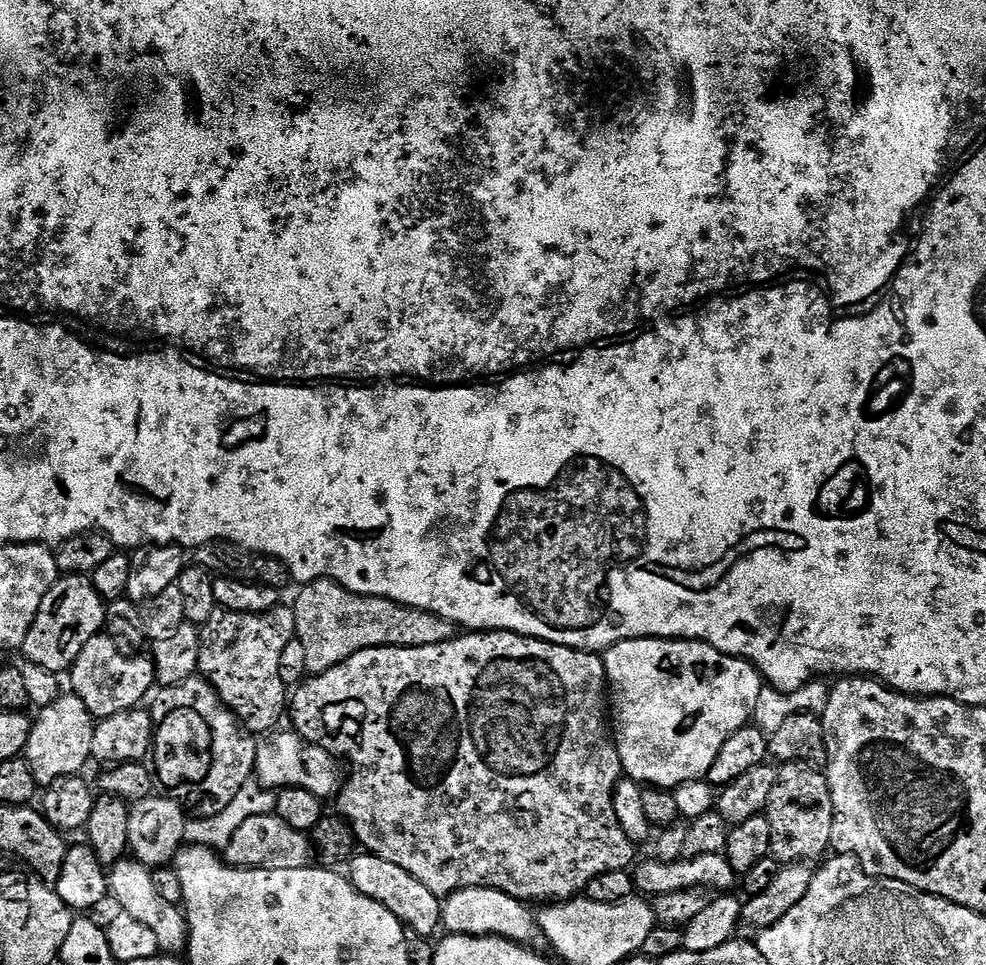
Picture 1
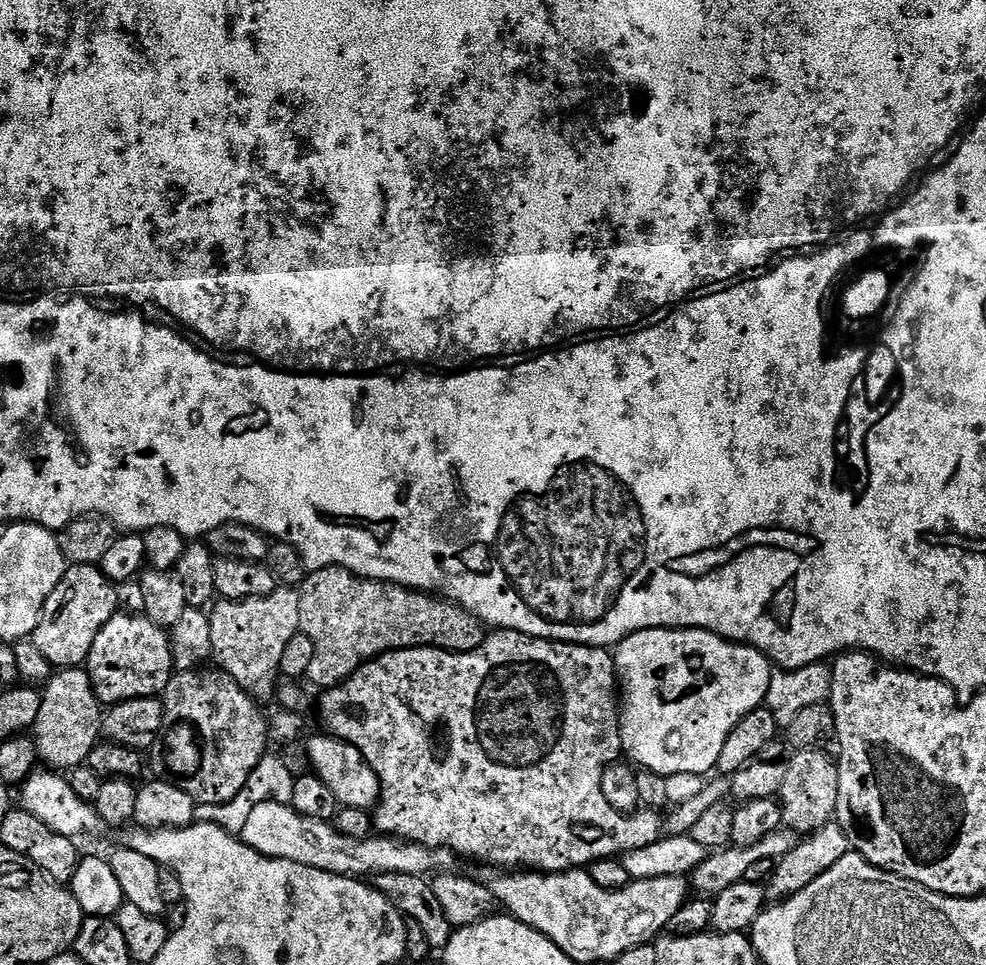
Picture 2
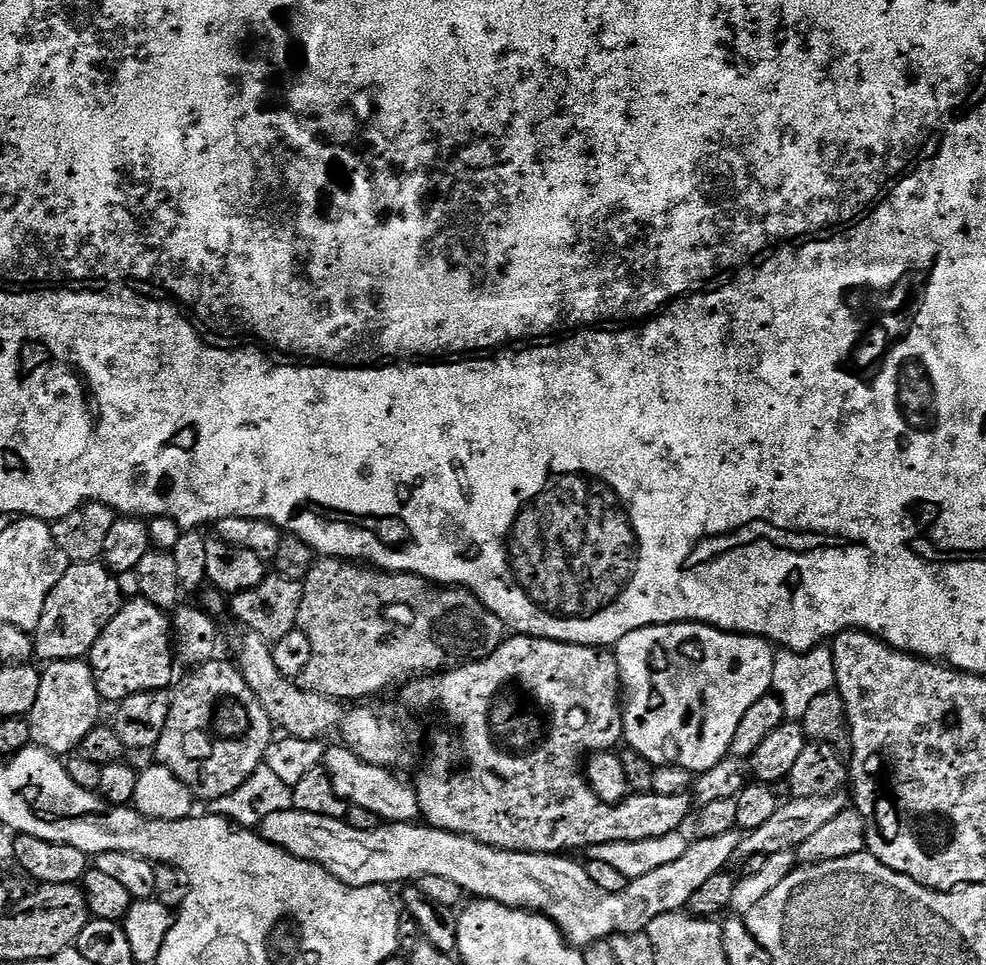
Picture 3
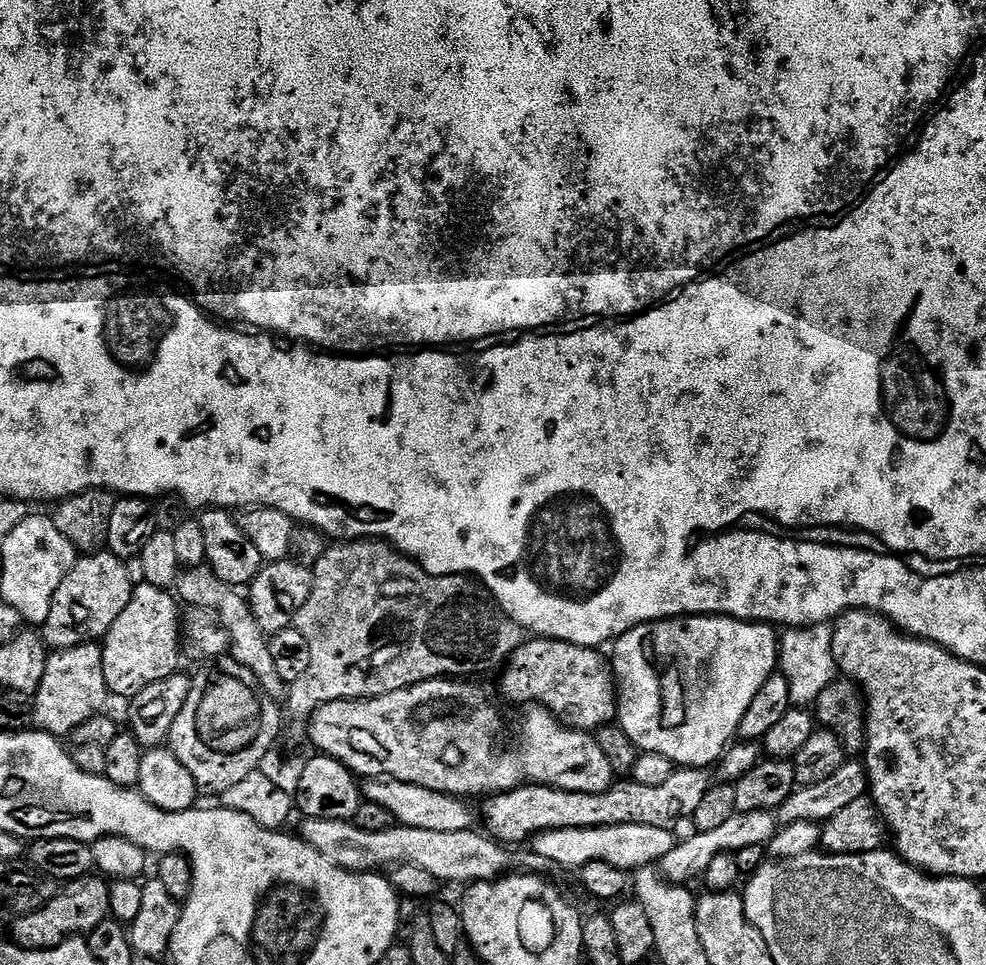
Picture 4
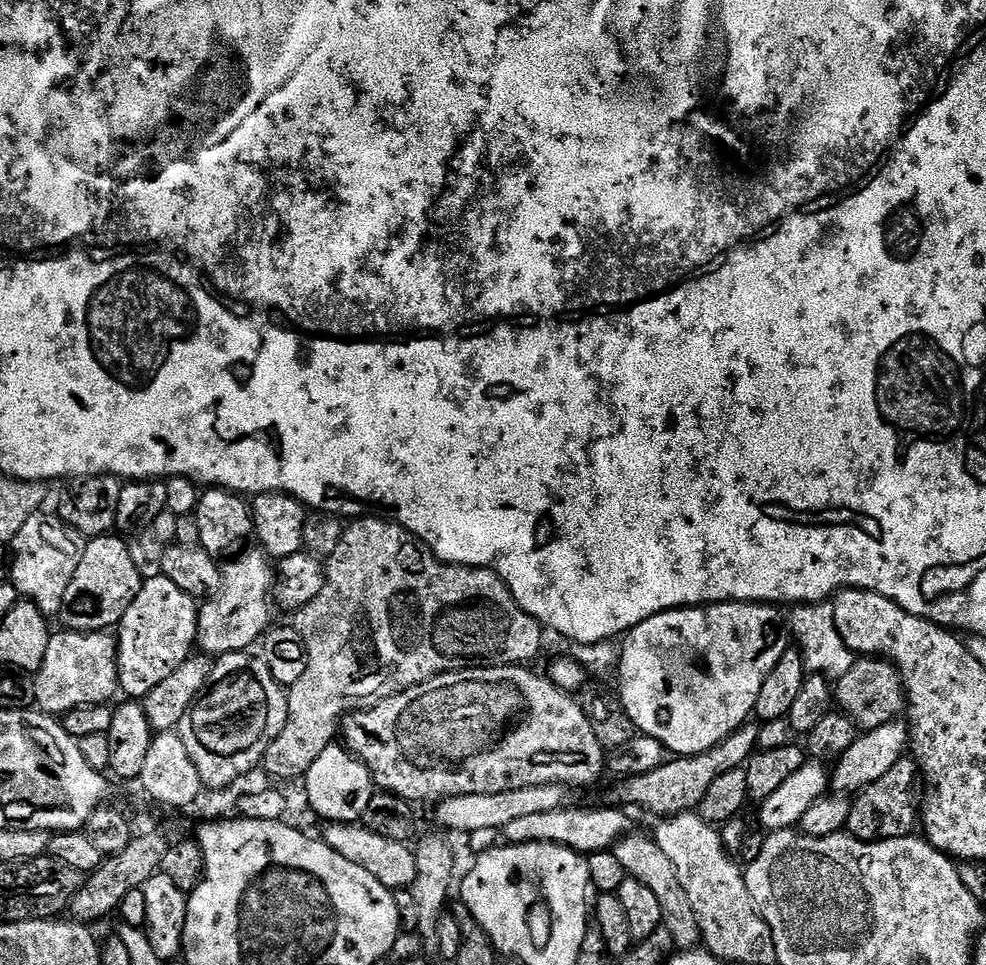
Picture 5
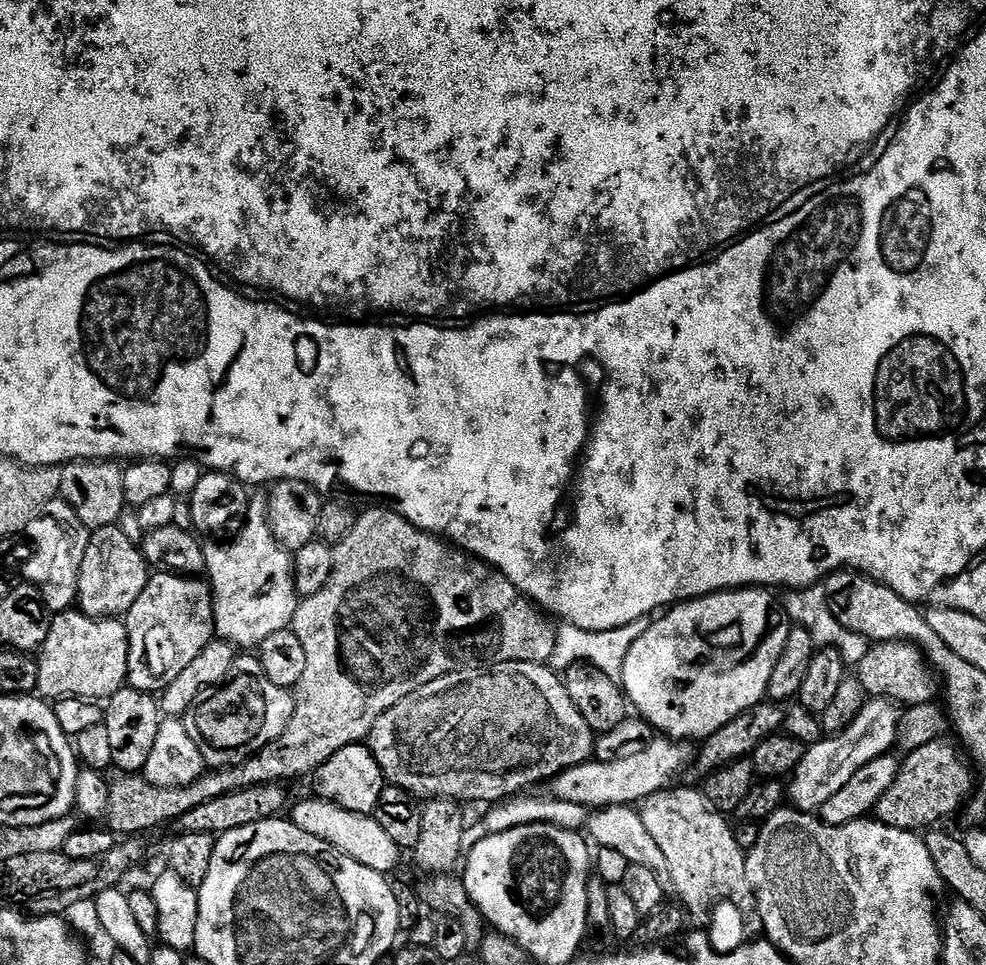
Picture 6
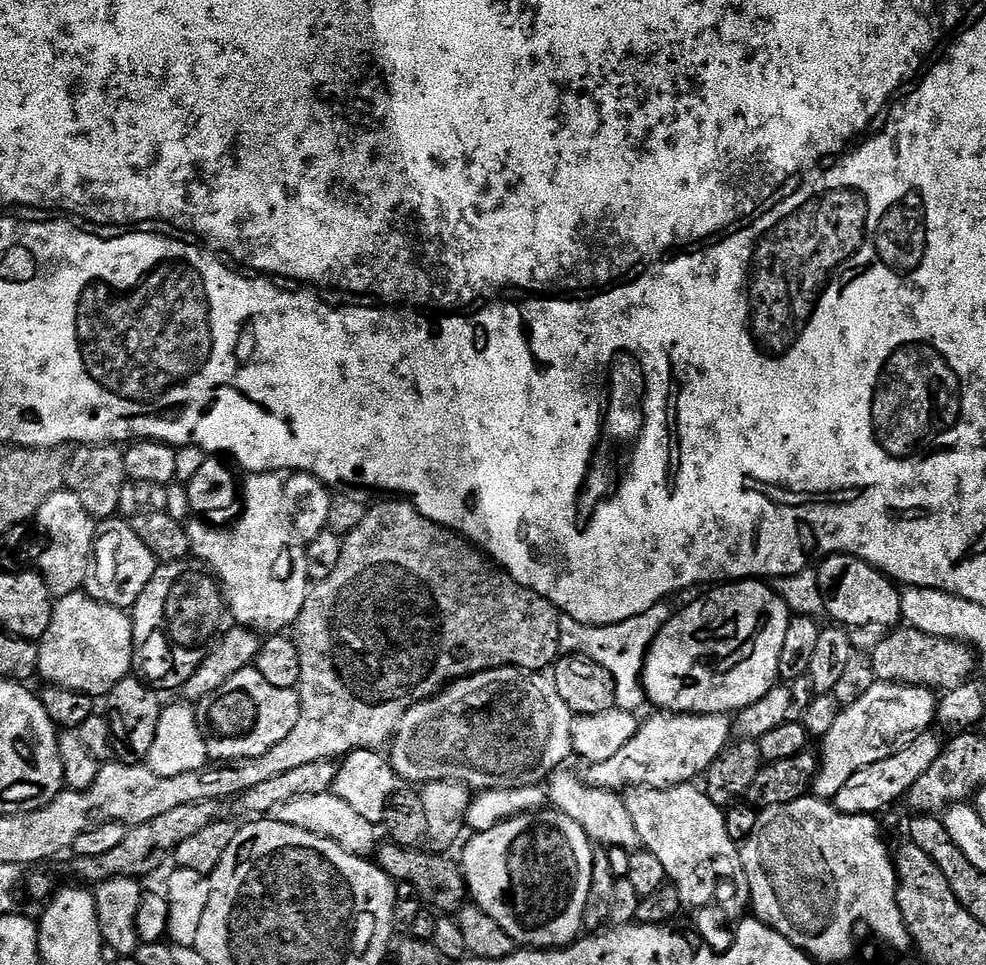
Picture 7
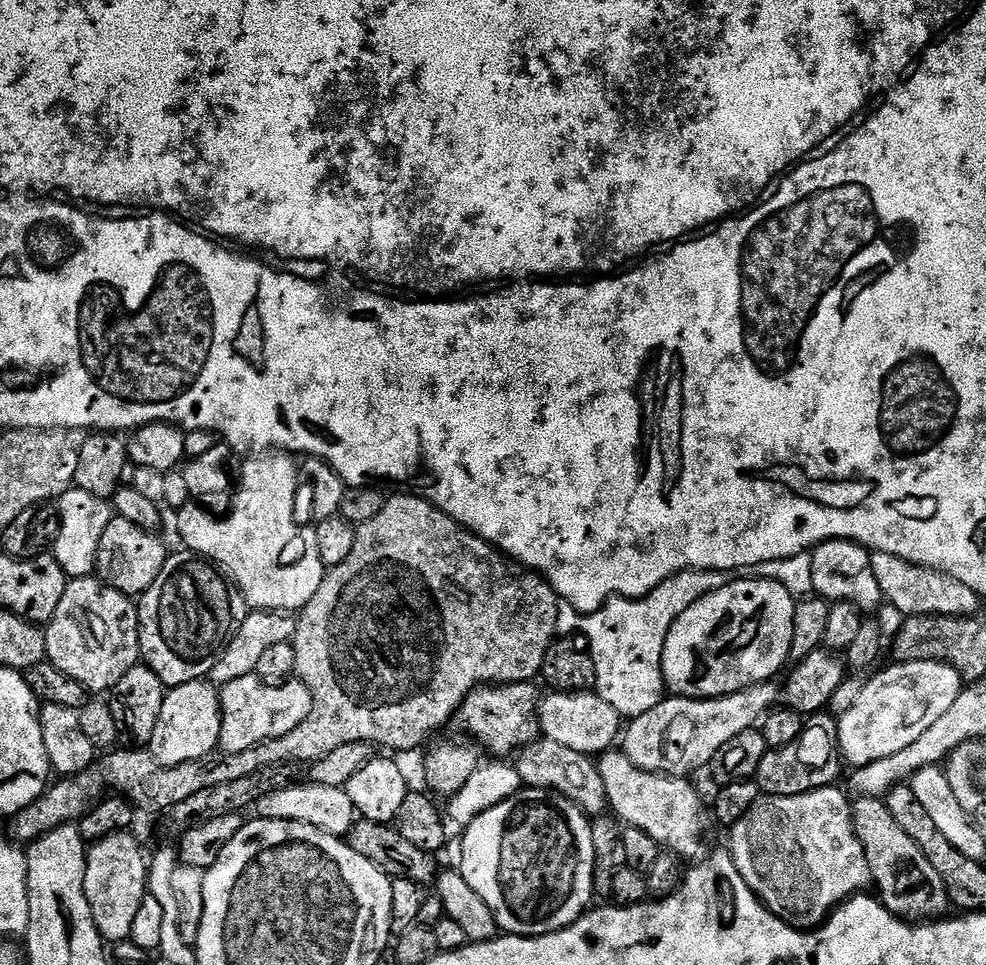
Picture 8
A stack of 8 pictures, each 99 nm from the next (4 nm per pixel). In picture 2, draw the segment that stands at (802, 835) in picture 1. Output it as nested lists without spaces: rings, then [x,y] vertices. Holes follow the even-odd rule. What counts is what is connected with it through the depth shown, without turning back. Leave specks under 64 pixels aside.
[[[805,748],[793,751],[787,766],[786,778],[782,778],[778,793],[783,827],[795,834],[811,834],[822,826],[833,823],[838,802],[836,760],[828,757],[824,750]]]

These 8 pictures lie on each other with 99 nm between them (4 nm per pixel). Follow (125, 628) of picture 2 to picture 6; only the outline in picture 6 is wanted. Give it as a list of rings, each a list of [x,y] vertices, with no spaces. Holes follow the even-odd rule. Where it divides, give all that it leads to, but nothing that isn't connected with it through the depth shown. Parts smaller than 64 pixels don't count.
[[[161,571],[159,574],[149,575],[148,585],[142,590],[142,594],[138,598],[138,602],[134,602],[134,606],[126,614],[126,623],[128,626],[127,687],[136,688],[139,692],[159,694],[163,692],[166,686],[170,686],[170,682],[174,682],[174,678],[178,678],[178,674],[182,674],[182,670],[186,670],[186,666],[190,666],[190,662],[194,662],[194,658],[198,658],[198,654],[202,654],[202,650],[206,650],[208,643],[211,642],[216,636],[216,623],[214,622],[214,610],[212,609],[211,587],[209,587],[203,579],[189,578],[183,574],[173,574]]]

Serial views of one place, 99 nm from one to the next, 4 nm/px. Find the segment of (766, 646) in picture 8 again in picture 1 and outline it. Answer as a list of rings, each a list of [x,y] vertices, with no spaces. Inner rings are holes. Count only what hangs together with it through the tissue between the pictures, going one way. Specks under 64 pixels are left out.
[[[655,638],[650,640],[623,640],[614,646],[603,649],[602,659],[604,661],[604,675],[610,685],[610,724],[614,729],[616,749],[620,755],[620,767],[627,779],[634,780],[641,786],[675,790],[679,784],[705,779],[710,766],[714,766],[714,758],[718,758],[718,750],[722,750],[726,738],[730,738],[732,732],[737,732],[753,719],[758,694],[766,686],[756,665],[748,660],[739,660],[736,656],[722,654],[714,646],[704,644],[700,640],[657,640]]]

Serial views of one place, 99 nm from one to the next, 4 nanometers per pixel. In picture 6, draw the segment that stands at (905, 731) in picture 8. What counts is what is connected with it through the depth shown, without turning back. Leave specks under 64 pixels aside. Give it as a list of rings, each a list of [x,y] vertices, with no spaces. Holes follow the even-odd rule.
[[[869,699],[862,710],[846,726],[846,730],[821,738],[805,751],[802,762],[786,788],[786,796],[791,807],[799,812],[819,813],[824,803],[846,785],[858,770],[879,756],[891,753],[898,744],[901,709],[891,700]]]

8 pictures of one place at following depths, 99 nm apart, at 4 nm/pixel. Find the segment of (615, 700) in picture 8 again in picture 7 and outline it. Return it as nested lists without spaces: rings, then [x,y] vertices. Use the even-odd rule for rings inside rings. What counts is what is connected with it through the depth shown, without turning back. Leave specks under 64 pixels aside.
[[[661,602],[648,608],[640,615],[634,618],[626,618],[617,624],[579,624],[577,620],[567,618],[561,619],[560,622],[560,647],[565,653],[579,654],[587,659],[598,662],[598,666],[602,666],[610,674],[610,678],[616,687],[616,708],[621,712],[639,713],[640,707],[645,707],[646,697],[644,695],[644,663],[648,657],[650,646],[654,642],[654,638],[658,638],[658,634],[664,629],[668,620],[672,617],[672,610],[669,610],[668,604]]]

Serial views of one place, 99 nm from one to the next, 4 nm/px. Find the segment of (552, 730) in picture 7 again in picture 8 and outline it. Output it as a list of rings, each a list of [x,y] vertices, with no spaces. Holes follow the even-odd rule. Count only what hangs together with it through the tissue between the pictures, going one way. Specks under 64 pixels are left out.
[[[525,682],[475,688],[460,705],[459,719],[468,723],[469,730],[496,755],[493,757],[508,758],[525,742],[537,739],[540,732],[536,686],[535,683]]]

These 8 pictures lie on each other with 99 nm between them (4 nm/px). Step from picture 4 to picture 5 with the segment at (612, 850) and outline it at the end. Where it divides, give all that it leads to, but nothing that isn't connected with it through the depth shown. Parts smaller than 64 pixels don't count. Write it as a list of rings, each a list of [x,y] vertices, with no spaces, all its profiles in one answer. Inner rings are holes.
[[[565,806],[554,810],[550,814],[530,814],[527,818],[514,818],[510,826],[502,829],[502,836],[509,844],[529,844],[537,840],[538,842],[550,842],[551,844],[561,844],[567,848],[572,848],[581,854],[591,854],[594,852],[609,851],[616,841],[622,836],[629,835],[628,816],[619,807],[616,808],[572,808]]]

